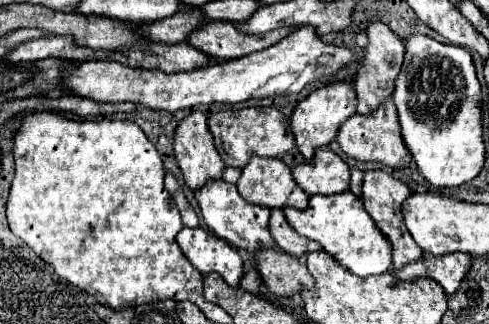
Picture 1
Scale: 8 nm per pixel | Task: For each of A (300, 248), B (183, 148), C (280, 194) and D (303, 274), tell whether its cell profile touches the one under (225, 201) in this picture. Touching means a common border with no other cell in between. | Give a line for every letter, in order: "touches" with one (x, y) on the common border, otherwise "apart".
A: touches (269, 230)
B: touches (206, 182)
C: touches (250, 202)
D: touches (265, 248)

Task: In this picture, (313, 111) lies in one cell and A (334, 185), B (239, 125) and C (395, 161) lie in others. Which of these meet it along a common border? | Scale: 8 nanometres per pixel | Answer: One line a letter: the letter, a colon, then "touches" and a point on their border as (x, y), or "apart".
A: touches (314, 153)
B: touches (292, 132)
C: touches (343, 122)

